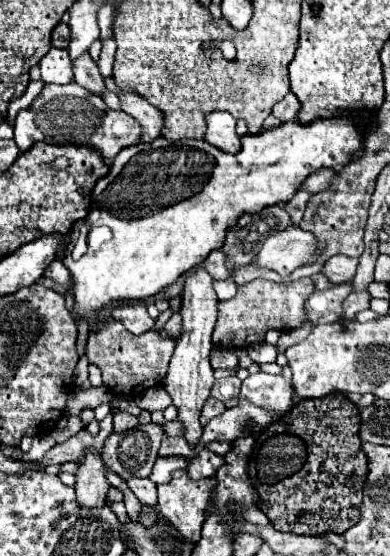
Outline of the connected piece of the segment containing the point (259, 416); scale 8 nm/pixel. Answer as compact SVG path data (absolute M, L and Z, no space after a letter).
M241 402L235 408L227 408L221 416L209 420L207 426L203 426L203 434L201 434L201 442L231 442L237 436L241 436L245 432L247 422L253 420L253 428L265 428L267 424L273 422L273 418L261 410L259 406L253 406L251 402L245 404Z

